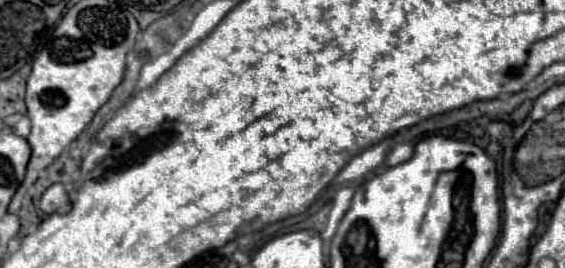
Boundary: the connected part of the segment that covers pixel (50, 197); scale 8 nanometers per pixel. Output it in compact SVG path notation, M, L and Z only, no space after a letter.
M57 183L57 185L51 185L43 197L41 197L41 205L43 213L47 215L53 215L53 213L67 213L71 209L71 201L69 201L69 195L67 195L67 187Z

